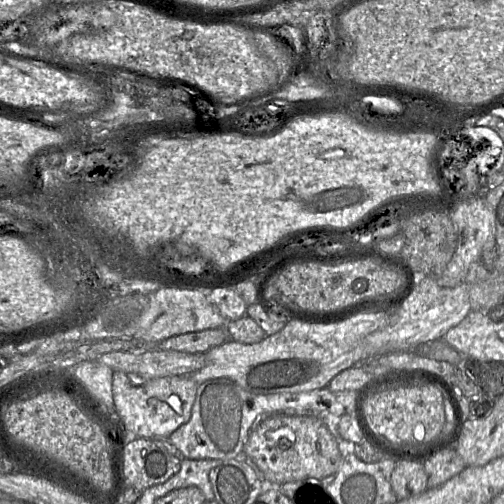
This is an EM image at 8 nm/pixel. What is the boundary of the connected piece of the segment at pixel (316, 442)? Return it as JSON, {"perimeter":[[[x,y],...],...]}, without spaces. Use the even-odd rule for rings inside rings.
{"perimeter":[[[275,415],[262,419],[244,445],[246,462],[254,463],[268,485],[281,485],[307,478],[334,476],[341,464],[338,443],[325,424],[315,416]]]}

